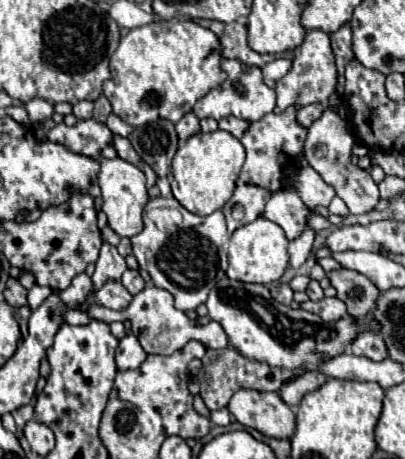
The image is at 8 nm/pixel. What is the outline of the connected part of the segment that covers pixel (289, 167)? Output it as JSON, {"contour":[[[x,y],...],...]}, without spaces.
{"contour":[[[289,106],[289,110],[283,110],[281,114],[267,114],[261,120],[253,122],[241,136],[241,144],[247,150],[247,160],[239,180],[243,184],[261,186],[271,194],[287,188],[287,180],[297,170],[299,166],[297,162],[303,156],[305,134],[307,134],[307,128],[297,122],[295,106]]]}

